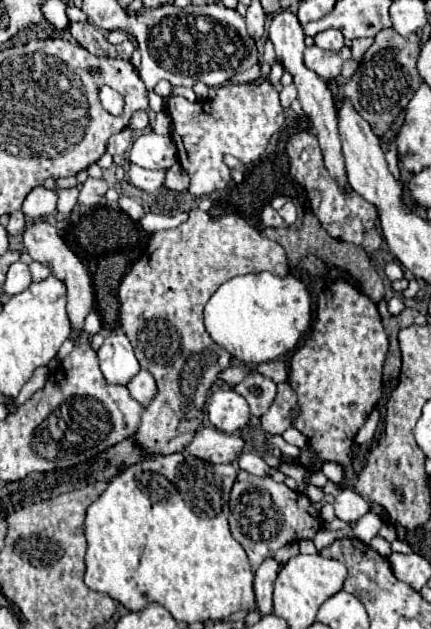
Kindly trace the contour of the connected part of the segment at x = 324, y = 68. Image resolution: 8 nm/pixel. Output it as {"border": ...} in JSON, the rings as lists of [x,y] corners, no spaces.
{"border":[[[316,45],[304,49],[304,65],[318,73],[322,79],[340,77],[342,63],[351,57],[351,50],[348,47],[342,47],[340,51],[324,51]]]}

